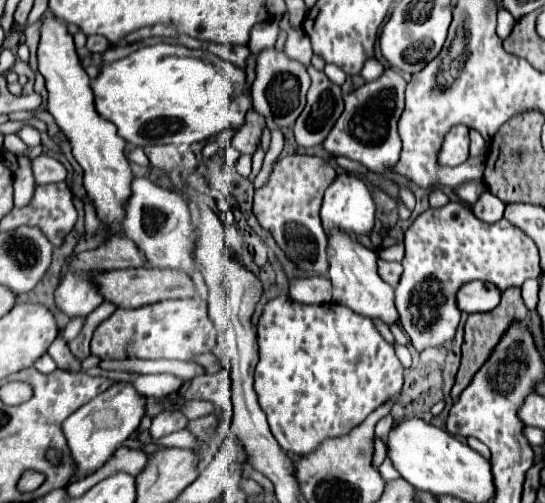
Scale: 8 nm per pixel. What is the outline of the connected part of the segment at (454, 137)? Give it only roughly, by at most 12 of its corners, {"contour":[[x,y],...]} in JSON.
{"contour":[[453,126],[437,154],[443,166],[469,158],[469,128]]}

